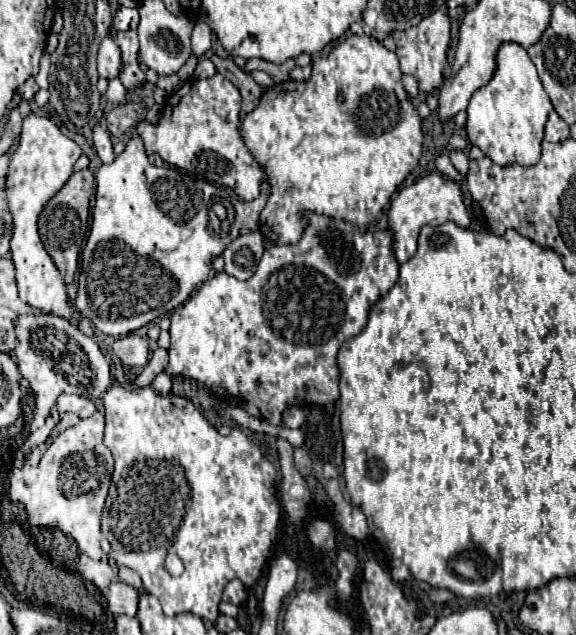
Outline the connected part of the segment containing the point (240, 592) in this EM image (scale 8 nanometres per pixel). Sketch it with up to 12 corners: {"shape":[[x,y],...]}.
{"shape":[[232,579],[224,587],[222,601],[240,605],[246,599],[242,581]]}

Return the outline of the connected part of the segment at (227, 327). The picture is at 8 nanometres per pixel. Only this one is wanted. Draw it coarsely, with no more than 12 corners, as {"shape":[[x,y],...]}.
{"shape":[[306,213],[172,313],[172,377],[280,425],[398,279],[388,229]]}

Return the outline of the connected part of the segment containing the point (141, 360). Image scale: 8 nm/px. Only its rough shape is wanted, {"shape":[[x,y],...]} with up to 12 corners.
{"shape":[[134,333],[118,337],[112,351],[124,365],[144,367],[148,341]]}

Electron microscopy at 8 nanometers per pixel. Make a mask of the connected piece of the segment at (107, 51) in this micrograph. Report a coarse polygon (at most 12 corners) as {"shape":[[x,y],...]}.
{"shape":[[108,37],[100,43],[98,73],[108,81],[118,77],[120,49]]}

